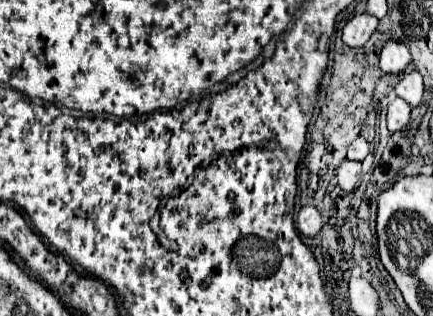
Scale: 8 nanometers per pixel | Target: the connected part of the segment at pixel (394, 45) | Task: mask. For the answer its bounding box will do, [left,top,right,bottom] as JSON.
[380,41,412,75]

